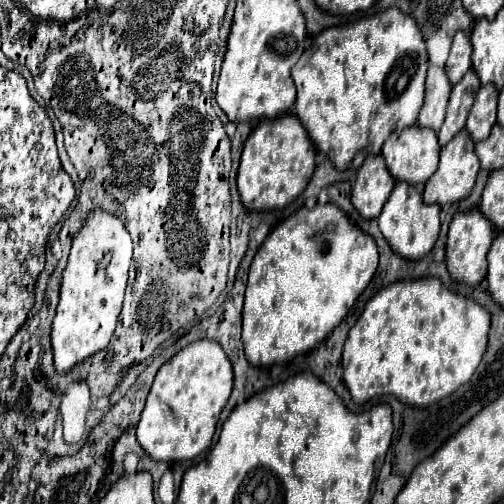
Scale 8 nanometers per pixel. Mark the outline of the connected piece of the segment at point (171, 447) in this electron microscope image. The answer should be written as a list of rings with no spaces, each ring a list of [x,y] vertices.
[[[199,340],[189,346],[185,346],[177,356],[173,356],[169,362],[165,362],[151,386],[151,392],[145,402],[145,410],[141,412],[141,420],[137,426],[137,440],[141,448],[157,462],[179,462],[179,460],[191,460],[205,452],[215,436],[217,420],[227,404],[233,390],[233,370],[227,354],[223,348],[213,340]]]

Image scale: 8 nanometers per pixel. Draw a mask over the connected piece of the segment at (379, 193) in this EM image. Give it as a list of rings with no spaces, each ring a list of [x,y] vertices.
[[[369,156],[369,160],[365,160],[357,172],[351,202],[365,220],[373,220],[381,214],[393,186],[395,180],[389,176],[389,172],[385,172],[385,160],[381,160],[381,156]]]

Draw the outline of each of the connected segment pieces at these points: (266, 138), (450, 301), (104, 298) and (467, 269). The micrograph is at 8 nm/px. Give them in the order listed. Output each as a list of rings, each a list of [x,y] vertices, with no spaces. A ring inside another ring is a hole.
[[[297,116],[261,120],[245,142],[237,172],[237,188],[247,210],[281,210],[309,184],[315,170],[315,150]]]
[[[439,278],[401,280],[381,288],[367,304],[357,324],[349,330],[343,348],[343,382],[351,392],[355,404],[365,404],[373,396],[391,394],[403,404],[425,408],[441,398],[453,394],[465,384],[477,370],[489,332],[489,312],[473,300],[451,292],[441,284]]]
[[[93,210],[83,228],[73,236],[51,332],[57,372],[69,372],[75,364],[109,346],[123,306],[131,254],[133,246],[129,232],[119,218],[105,210]]]
[[[469,210],[469,212],[457,212],[451,220],[449,226],[449,238],[447,238],[447,270],[453,276],[453,280],[457,282],[465,282],[465,284],[479,284],[485,274],[487,274],[487,252],[489,246],[493,242],[495,236],[495,228],[489,220],[485,220],[485,216],[481,216],[479,210]]]

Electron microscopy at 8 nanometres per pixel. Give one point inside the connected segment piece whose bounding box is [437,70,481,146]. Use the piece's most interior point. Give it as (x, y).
(462, 96)

